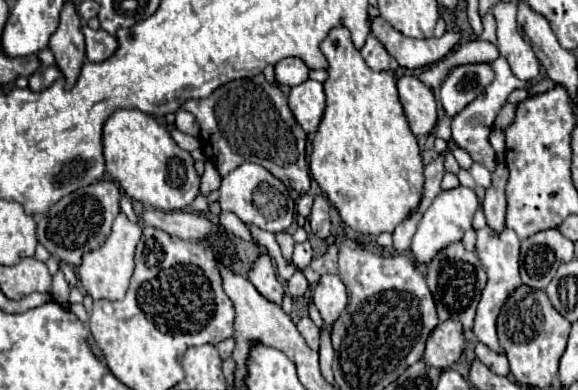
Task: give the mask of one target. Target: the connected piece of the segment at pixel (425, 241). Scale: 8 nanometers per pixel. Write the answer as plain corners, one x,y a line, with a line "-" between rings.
457,186
451,190
443,190
433,204
429,206
429,210
423,214
419,228
413,236
413,244
411,244
411,252
415,256
417,262
429,262
429,258
433,258
433,254
437,254
437,250
441,250
441,246
449,246
449,242
461,240
465,230
471,228
471,220
473,214
479,206
477,194
471,188
465,186

